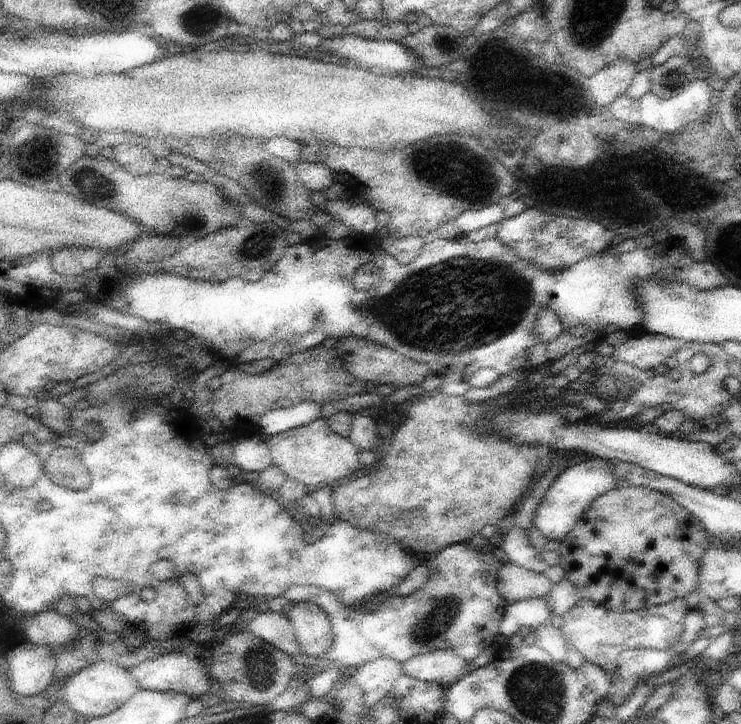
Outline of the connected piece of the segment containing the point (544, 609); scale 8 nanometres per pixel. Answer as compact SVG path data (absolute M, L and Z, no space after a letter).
M526 598L508 604L500 626L500 634L510 638L517 634L522 626L536 628L546 624L553 617L550 602L544 598Z

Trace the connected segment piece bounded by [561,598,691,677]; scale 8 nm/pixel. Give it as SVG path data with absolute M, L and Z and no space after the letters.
M583 598L563 618L561 632L566 641L586 658L600 666L610 677L619 676L619 659L622 653L642 646L648 649L672 650L684 632L686 616L691 612L686 598L678 598L660 606L616 612Z

